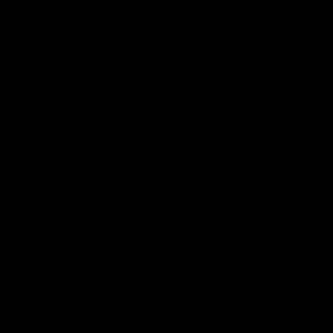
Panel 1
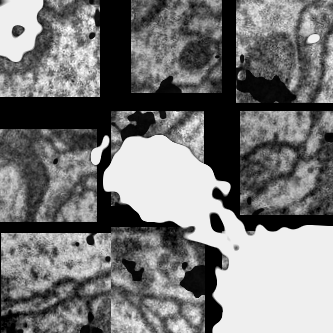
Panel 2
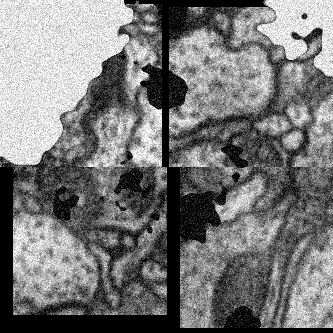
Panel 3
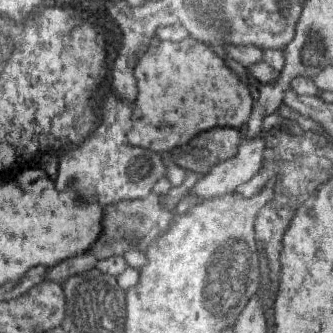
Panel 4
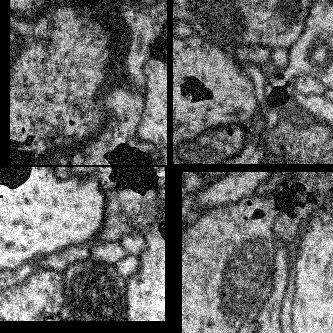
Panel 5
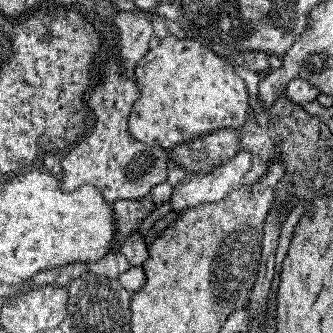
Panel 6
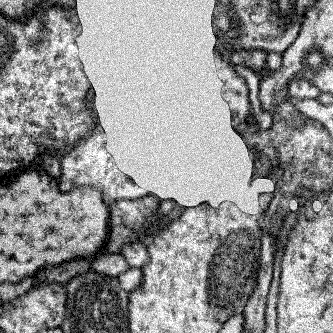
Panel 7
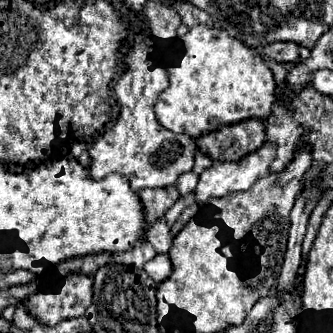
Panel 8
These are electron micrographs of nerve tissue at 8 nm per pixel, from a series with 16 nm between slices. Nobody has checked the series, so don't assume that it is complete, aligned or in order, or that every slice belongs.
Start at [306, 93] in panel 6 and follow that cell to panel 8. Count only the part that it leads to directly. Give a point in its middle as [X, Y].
[324, 80]

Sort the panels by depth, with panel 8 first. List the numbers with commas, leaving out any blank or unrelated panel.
8, 6, 3, 7, 5, 4, 2

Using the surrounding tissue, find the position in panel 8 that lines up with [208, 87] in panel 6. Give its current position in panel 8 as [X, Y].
[235, 76]

